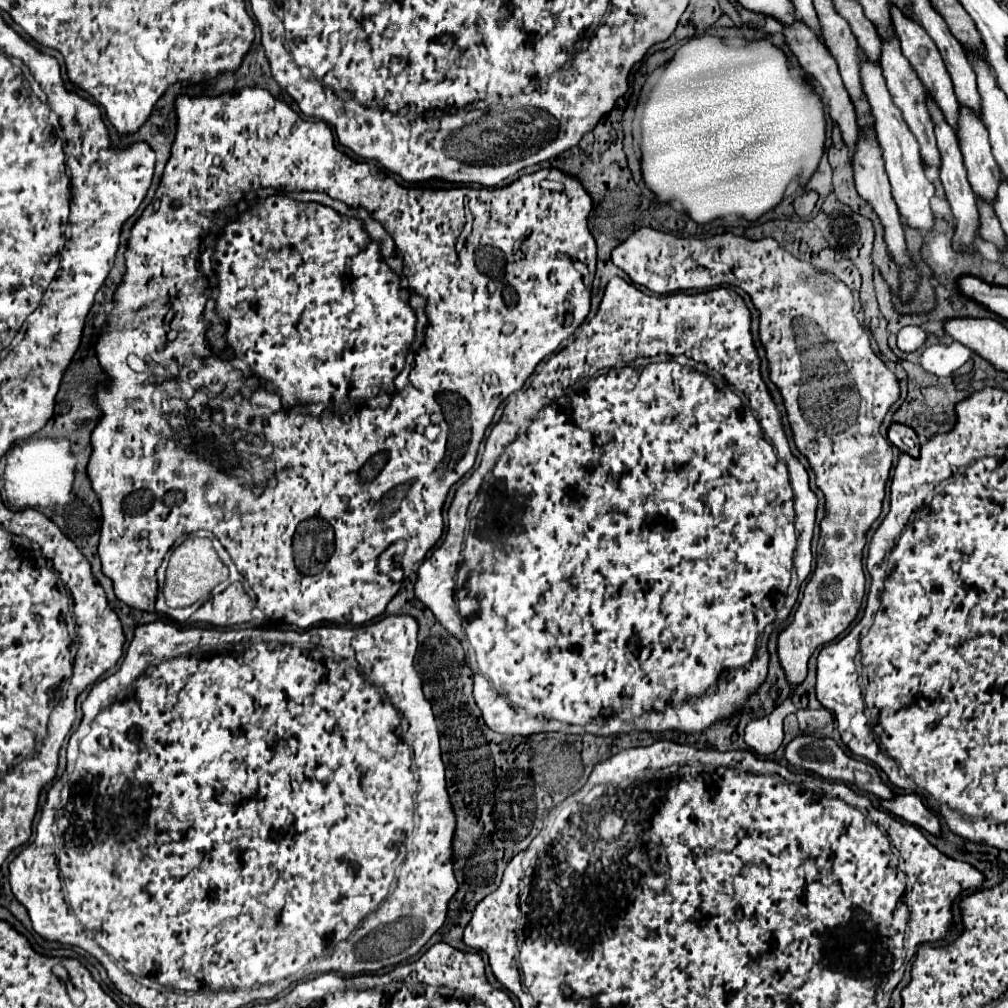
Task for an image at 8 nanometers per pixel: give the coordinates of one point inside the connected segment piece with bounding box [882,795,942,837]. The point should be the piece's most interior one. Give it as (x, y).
(910, 808)

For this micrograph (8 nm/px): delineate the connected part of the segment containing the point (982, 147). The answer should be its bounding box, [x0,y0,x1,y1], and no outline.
[958,107,1002,203]

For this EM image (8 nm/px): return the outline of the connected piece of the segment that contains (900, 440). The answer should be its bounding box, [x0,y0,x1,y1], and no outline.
[888,423,920,459]

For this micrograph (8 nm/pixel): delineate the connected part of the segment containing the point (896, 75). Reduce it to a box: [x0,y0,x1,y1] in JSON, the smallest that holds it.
[880,37,940,167]

